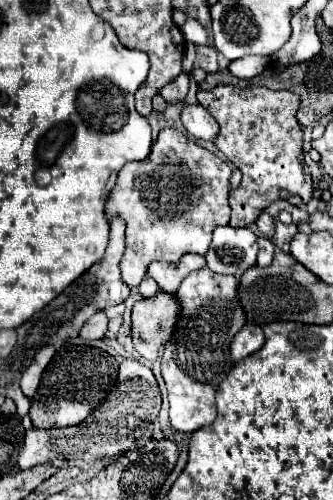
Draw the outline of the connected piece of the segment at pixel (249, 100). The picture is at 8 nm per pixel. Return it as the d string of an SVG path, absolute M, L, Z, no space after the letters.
M216 86L214 90L198 90L198 102L216 118L220 132L216 134L216 148L242 172L242 182L236 190L230 192L230 226L250 226L256 216L276 200L288 200L292 206L304 206L312 200L314 186L308 166L302 162L302 126L296 120L296 110L300 98L288 90L270 90L270 88L238 88L238 86Z

